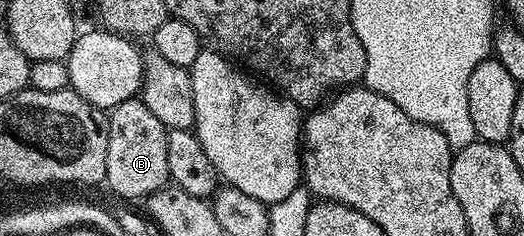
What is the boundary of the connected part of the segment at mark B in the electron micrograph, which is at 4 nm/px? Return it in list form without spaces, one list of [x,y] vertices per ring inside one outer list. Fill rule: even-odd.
[[[133,98],[114,106],[107,113],[108,145],[106,146],[106,185],[124,200],[140,200],[154,195],[169,183],[166,166],[168,129],[146,110],[143,99]]]

